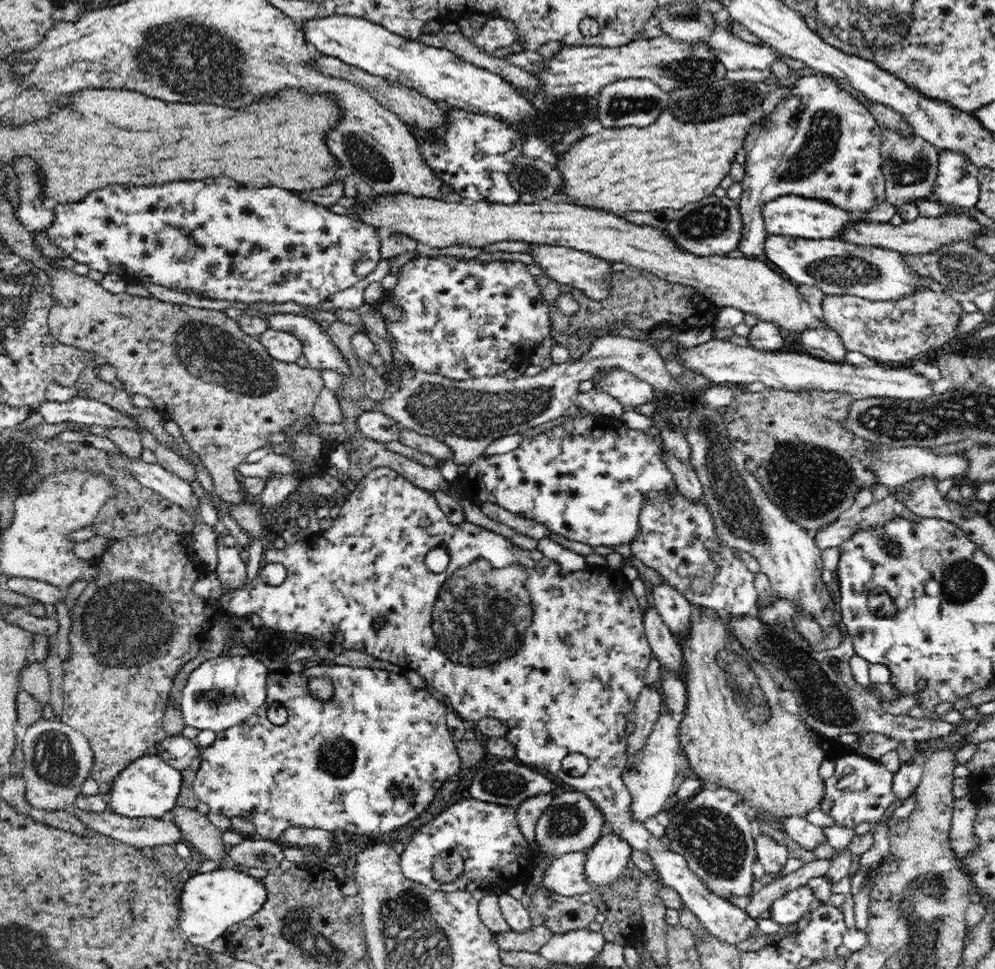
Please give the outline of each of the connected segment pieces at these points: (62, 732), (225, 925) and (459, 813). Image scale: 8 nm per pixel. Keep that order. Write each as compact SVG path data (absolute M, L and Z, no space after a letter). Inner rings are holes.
M42 717L26 727L22 750L25 758L22 775L25 777L26 799L38 814L75 807L82 784L91 776L94 767L94 751L86 736L60 720L50 721Z
M219 868L212 872L198 872L185 883L180 897L178 925L182 927L184 935L194 946L208 947L218 936L223 936L229 927L250 919L268 900L268 889L261 879L252 877L237 870Z
M472 798L472 800L462 800L448 807L434 819L420 826L420 828L414 829L414 832L416 832L416 834L412 836L410 843L405 846L406 849L399 855L399 868L408 880L422 884L426 888L434 891L462 891L466 890L468 882L478 882L478 884L480 884L479 888L486 890L487 894L500 897L506 895L506 890L510 890L512 886L516 886L516 884L520 884L520 882L523 883L524 886L530 884L530 882L525 881L530 879L530 874L532 874L534 868L542 862L542 853L530 848L530 844L526 842L524 834L520 832L516 809L511 806L482 802L474 798ZM453 849L457 849L463 858L460 876L458 876L454 882L438 882L433 876L434 871L429 862L432 861L435 856Z

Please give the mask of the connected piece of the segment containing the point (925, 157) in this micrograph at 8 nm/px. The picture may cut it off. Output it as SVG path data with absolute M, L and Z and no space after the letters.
M882 127L882 146L880 146L883 158L882 170L885 176L885 195L888 203L904 204L920 198L930 198L933 186L938 176L938 160L940 160L937 147L914 135L907 138L899 134L896 129Z

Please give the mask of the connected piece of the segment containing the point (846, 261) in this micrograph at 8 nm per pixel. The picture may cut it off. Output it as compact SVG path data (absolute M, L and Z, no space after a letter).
M767 234L766 259L778 265L795 283L818 287L827 295L858 295L868 300L900 300L924 288L932 288L932 277L918 275L908 267L904 253L877 245L852 243L842 239L794 239Z

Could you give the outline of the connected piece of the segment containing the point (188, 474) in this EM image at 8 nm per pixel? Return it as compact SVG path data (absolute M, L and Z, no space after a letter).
M144 432L140 435L143 448L147 448L155 454L157 463L162 468L173 472L176 476L187 480L189 483L197 479L196 469L184 457L162 443L153 442L150 432Z

